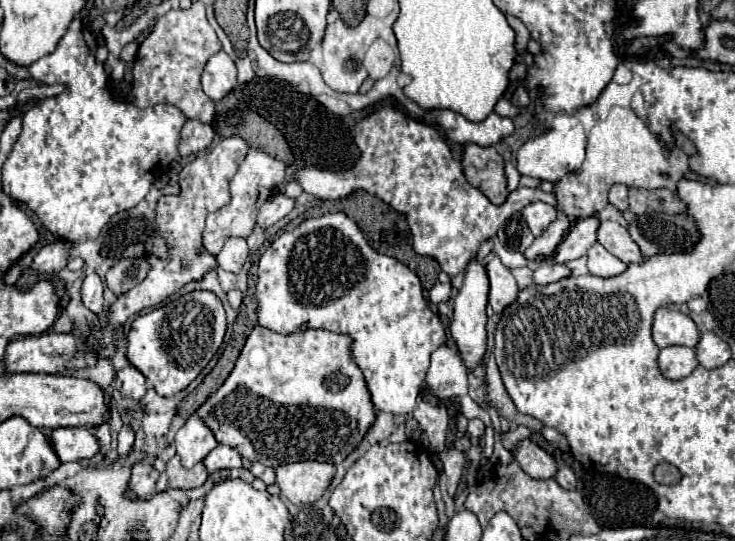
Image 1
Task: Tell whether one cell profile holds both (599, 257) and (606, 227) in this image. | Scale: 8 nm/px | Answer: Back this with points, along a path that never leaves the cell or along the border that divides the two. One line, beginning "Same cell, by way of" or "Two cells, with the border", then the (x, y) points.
Two cells, with the border (598, 243), (602, 244), (611, 254), (614, 254), (619, 260), (628, 265)

